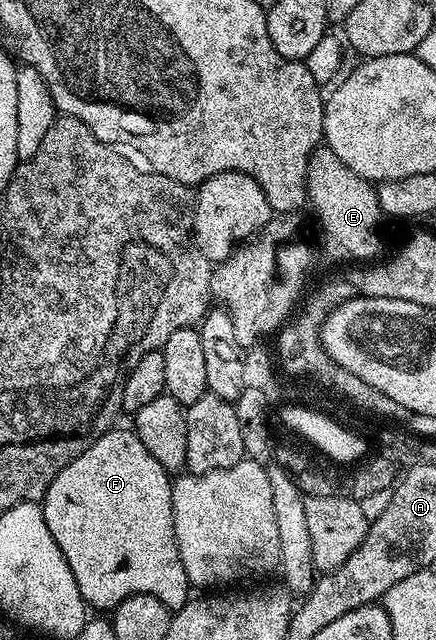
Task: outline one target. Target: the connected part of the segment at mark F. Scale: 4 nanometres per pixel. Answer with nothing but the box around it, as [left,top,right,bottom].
[40,426,192,610]

